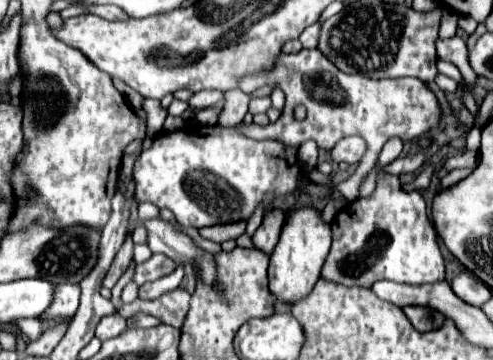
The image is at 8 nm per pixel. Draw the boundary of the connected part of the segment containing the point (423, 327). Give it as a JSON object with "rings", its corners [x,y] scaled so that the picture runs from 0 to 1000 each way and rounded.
{"rings":[[[830,847],[817,864],[822,864],[826,886],[834,892],[834,903],[846,919],[878,919],[878,914],[890,914],[890,908],[899,908],[899,897],[907,886],[890,864],[870,858],[862,847]]]}

